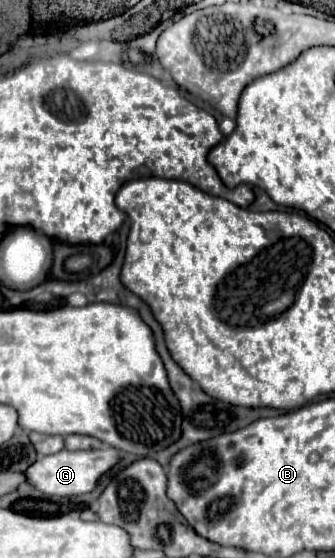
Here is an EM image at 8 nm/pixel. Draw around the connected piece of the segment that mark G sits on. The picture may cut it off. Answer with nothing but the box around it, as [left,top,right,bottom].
[26,448,120,496]

